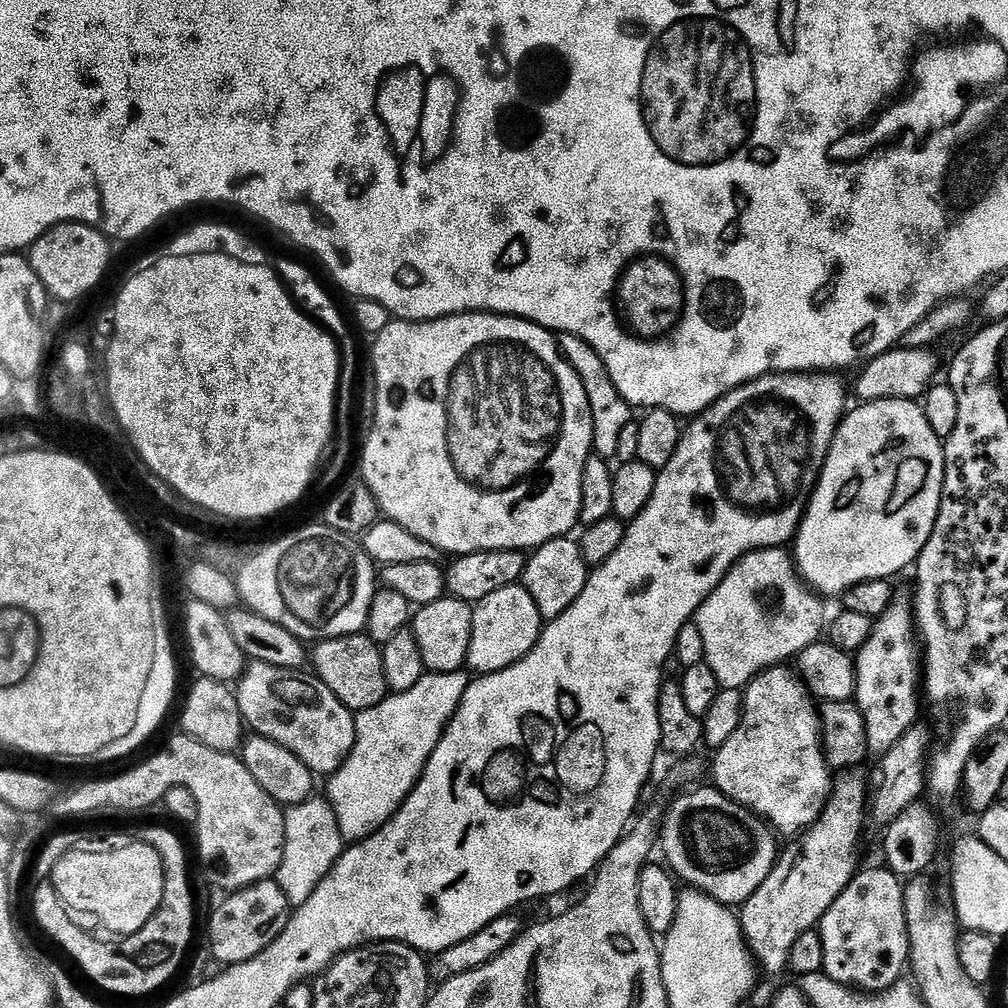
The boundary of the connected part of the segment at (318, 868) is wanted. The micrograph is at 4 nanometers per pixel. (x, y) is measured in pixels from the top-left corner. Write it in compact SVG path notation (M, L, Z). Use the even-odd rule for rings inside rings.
M313 798L293 804L285 811L286 846L282 854L282 866L278 866L274 877L278 886L282 886L282 894L286 894L289 905L299 906L318 890L318 886L330 874L332 867L344 853L346 842L342 838L342 830L338 830L338 818L334 818L332 805L324 798Z

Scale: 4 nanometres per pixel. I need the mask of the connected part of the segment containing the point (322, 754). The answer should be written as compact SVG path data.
M252 662L235 689L245 725L255 735L286 746L317 777L327 778L344 765L356 741L356 718L315 674Z

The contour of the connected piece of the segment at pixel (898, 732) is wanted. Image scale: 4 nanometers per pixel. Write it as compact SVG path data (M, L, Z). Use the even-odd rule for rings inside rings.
M897 595L892 605L873 623L872 633L854 656L854 703L866 722L869 753L889 752L917 723L922 700L922 648L914 627L914 604Z

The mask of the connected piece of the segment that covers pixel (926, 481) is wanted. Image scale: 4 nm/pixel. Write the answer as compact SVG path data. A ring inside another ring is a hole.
M869 400L859 406L861 408L856 408L853 412L851 409L840 421L834 442L828 451L824 469L820 471L820 480L816 484L816 489L812 491L812 499L808 501L804 519L800 521L800 531L794 537L794 545L796 544L794 559L800 575L803 576L805 584L809 588L825 597L836 595L839 597L848 589L858 586L862 582L896 578L903 568L911 569L915 565L916 559L922 554L922 550L934 530L934 522L938 518L938 510L942 502L944 446L938 438L938 434L934 434L934 430L930 430L930 422L926 418L923 407L914 400Z

